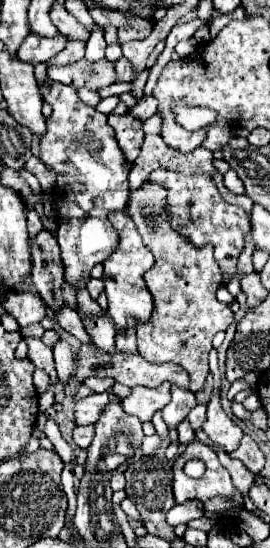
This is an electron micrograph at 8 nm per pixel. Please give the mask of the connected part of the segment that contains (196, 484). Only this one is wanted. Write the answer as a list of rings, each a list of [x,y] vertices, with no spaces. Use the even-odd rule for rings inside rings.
[[[198,440],[190,442],[190,444],[182,450],[182,454],[176,458],[176,462],[174,462],[174,482],[172,482],[172,490],[174,490],[174,500],[176,500],[176,504],[182,504],[182,502],[186,502],[186,500],[198,500],[198,502],[206,504],[206,502],[212,500],[212,498],[224,498],[224,500],[230,504],[230,508],[224,512],[222,524],[224,524],[224,526],[230,526],[230,528],[236,528],[238,516],[240,516],[240,512],[244,510],[244,494],[242,494],[240,490],[236,490],[236,486],[232,484],[232,478],[230,478],[228,470],[218,462],[216,452],[214,452],[210,446],[198,442]],[[190,458],[200,458],[200,460],[206,462],[206,474],[204,474],[202,478],[188,478],[188,476],[182,472],[186,460],[190,460]]]

